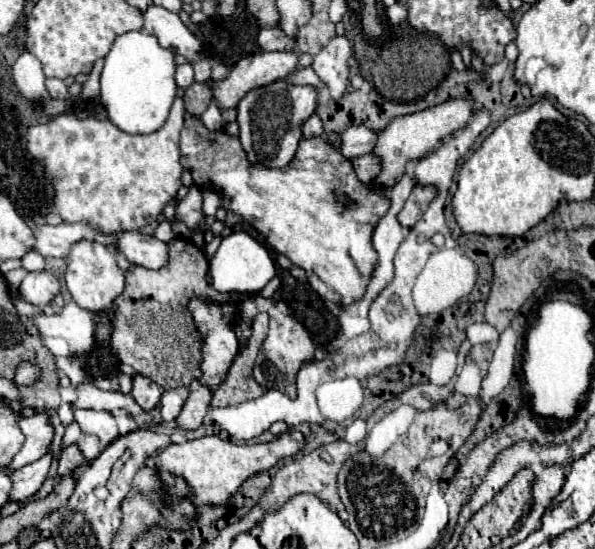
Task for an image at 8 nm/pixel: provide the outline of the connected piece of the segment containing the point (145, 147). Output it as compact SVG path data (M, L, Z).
M183 98L173 102L167 122L153 134L131 136L121 132L109 120L97 118L75 118L71 114L53 116L47 124L31 126L25 134L27 152L33 158L43 160L45 168L53 178L55 188L55 208L59 210L65 222L89 222L101 232L125 232L139 230L147 224L153 224L163 208L175 198L181 188L181 162L179 162L179 132L183 128Z

